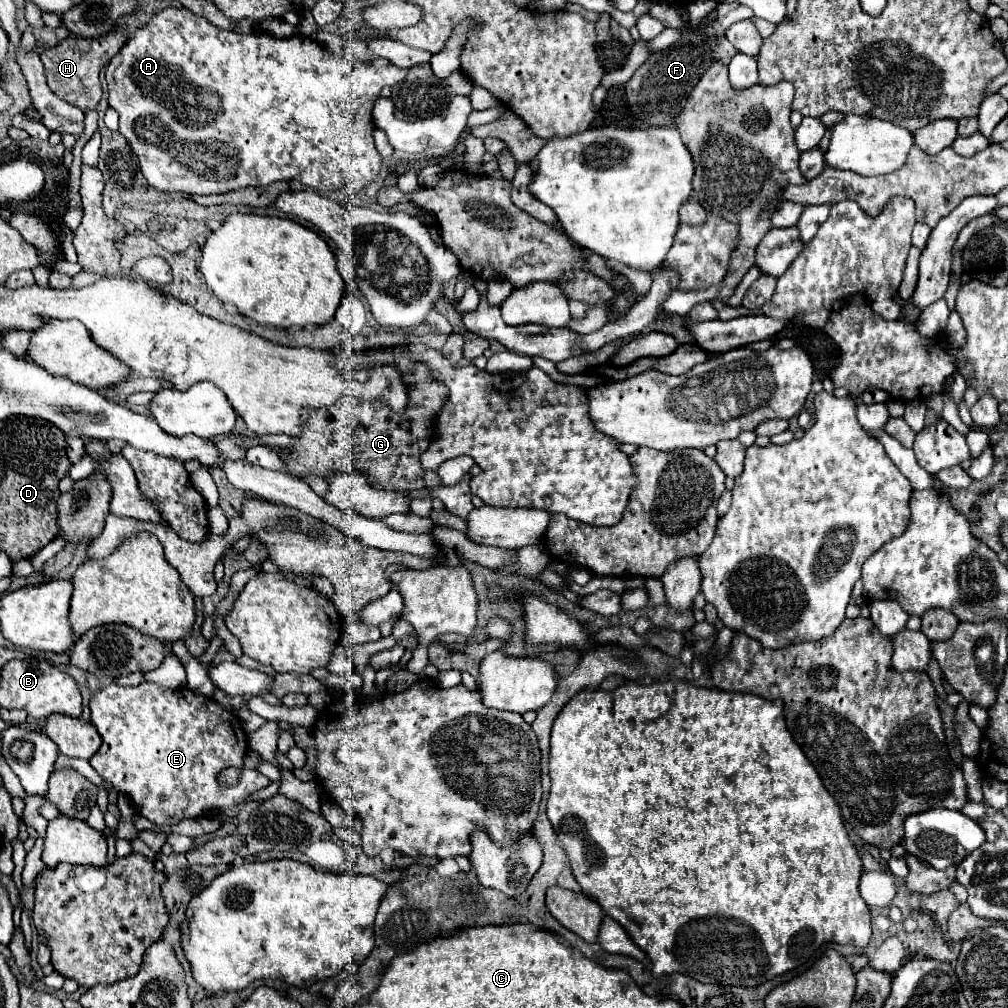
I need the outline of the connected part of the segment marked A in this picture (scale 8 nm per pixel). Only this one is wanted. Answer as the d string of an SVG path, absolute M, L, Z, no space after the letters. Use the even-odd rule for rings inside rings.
M166 7L156 13L150 23L136 29L136 33L124 43L120 49L122 63L114 69L108 93L110 93L110 107L120 113L120 133L128 139L134 153L138 155L140 169L146 181L156 187L158 191L174 191L174 193L198 193L198 195L212 195L212 193L226 193L244 187L264 187L274 181L290 181L296 179L302 185L314 191L332 191L340 187L352 187L356 191L364 189L370 181L376 179L378 169L382 167L382 157L378 155L372 139L374 121L372 121L372 107L382 87L392 87L406 77L406 69L392 65L388 59L376 59L372 63L362 63L358 59L346 59L328 53L322 45L308 37L286 37L278 39L268 33L234 33L216 29L204 17L194 15L190 9L184 7ZM148 115L158 117L164 127L148 127Z

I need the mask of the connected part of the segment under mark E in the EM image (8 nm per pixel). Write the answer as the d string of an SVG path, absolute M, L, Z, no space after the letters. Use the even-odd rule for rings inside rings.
M110 683L90 699L92 725L102 737L102 747L90 759L92 769L108 783L112 783L120 793L128 797L134 805L136 813L146 817L158 827L176 825L182 819L208 817L218 811L230 809L246 801L254 791L270 785L270 779L262 775L258 769L248 769L244 765L246 755L246 735L236 717L236 727L232 725L232 715L220 707L214 699L194 695L192 691L180 689L164 689L154 683L140 683L138 687L122 687L118 683ZM234 767L240 769L236 785L222 785L218 781L220 771Z

